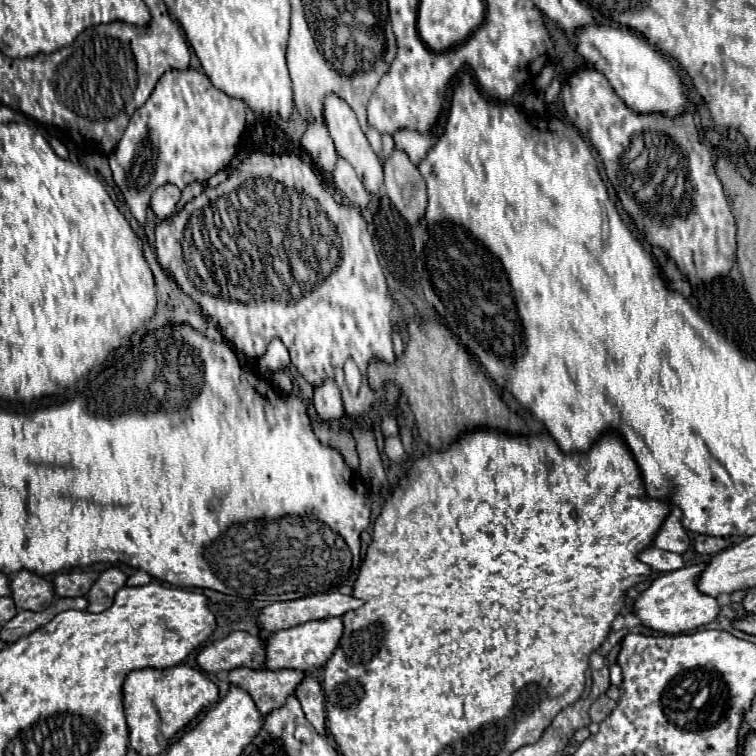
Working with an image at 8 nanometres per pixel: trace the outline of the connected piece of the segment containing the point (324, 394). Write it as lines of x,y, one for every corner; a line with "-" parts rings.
327,380
323,386
315,388
313,394
313,406
317,410
317,416
323,422
339,420
343,416
343,404
341,404
341,394
339,388
335,386
333,380

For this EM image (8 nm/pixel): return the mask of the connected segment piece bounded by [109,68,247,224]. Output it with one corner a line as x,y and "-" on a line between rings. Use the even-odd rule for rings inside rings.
195,68
169,70
159,78
149,100
133,112
123,138
109,156
113,178
139,224
145,224
145,212
155,188
167,182
181,190
191,182
205,184
229,166
245,130
245,114
247,104
243,100
217,90

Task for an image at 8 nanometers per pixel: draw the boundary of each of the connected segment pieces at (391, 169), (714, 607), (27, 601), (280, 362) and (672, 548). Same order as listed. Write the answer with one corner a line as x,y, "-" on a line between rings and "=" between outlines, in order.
395,150
385,162
385,194
399,214
415,224
427,206
427,188
417,166
403,150
=
693,564
685,566
681,570
669,572
659,576
635,602
633,602
633,612
641,618
641,622
653,630
665,632
665,634
679,634
679,632
689,632
699,626
705,626
715,620
719,614
721,606
713,596
703,594
697,588
697,580
703,572
705,564
=
19,570
11,580
11,596
19,610
39,612
43,608
49,608
55,598
53,582
29,570
=
275,338
273,342
270,342
267,352
257,360
257,364
261,370
279,372
279,370
285,370
291,364
291,360
289,360
289,352
283,346
283,342
=
671,506
671,512
665,518
653,546
677,554
683,554
689,548
689,534
681,524
681,510
677,506

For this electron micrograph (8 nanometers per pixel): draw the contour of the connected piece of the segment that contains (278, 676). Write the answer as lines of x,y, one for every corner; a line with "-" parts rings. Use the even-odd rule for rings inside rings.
235,668
229,672
229,682
245,688
261,714
267,714
275,708
281,708
287,696
295,694
299,680
303,680
301,670
253,670
253,668

